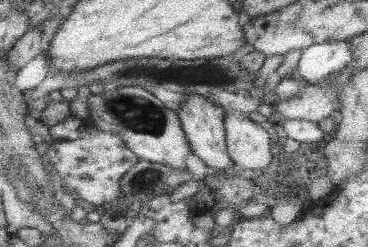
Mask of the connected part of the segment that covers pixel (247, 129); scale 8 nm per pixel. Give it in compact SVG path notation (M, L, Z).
M225 114L225 147L235 170L253 172L268 166L272 160L268 133L250 119Z

